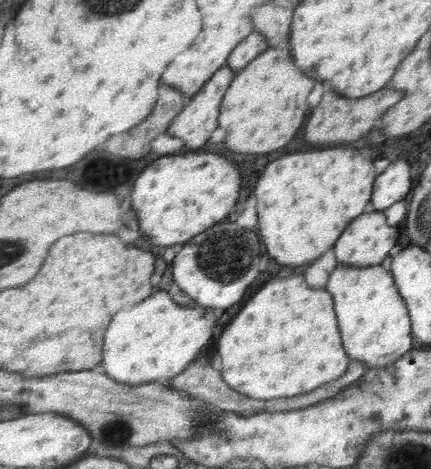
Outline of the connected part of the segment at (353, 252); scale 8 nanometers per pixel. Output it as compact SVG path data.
M366 211L362 219L354 219L345 228L346 235L333 249L337 262L345 266L380 265L398 239L398 229L386 224L382 211Z

